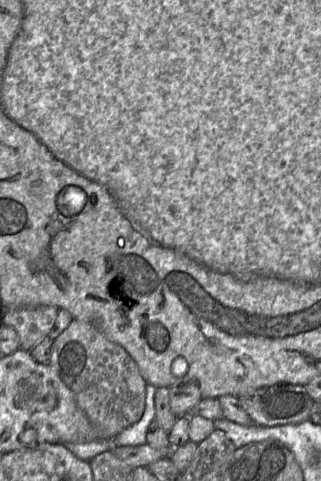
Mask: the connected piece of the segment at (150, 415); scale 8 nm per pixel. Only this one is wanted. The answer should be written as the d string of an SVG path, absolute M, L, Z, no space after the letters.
M146 384L145 410L141 419L135 424L125 428L113 437L115 446L137 446L146 443L146 434L149 424L155 419L155 393L157 387Z

